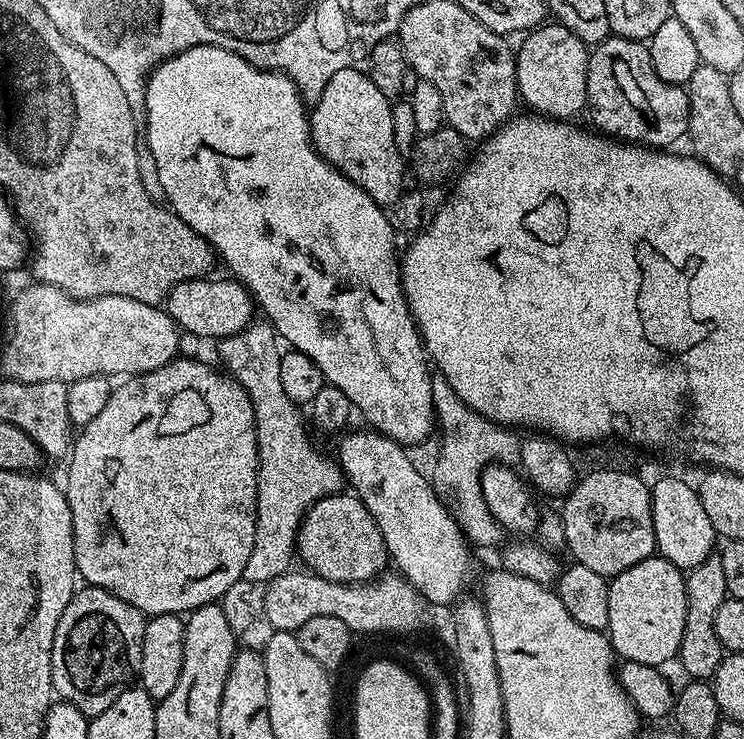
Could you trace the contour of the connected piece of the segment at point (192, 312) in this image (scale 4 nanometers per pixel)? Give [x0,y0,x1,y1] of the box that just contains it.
[166,278,254,338]

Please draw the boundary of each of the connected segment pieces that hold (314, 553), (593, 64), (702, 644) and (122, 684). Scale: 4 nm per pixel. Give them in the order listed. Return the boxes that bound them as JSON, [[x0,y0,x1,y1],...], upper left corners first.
[[296,494,390,584],[586,35,690,150],[678,554,728,681],[52,586,146,718]]

